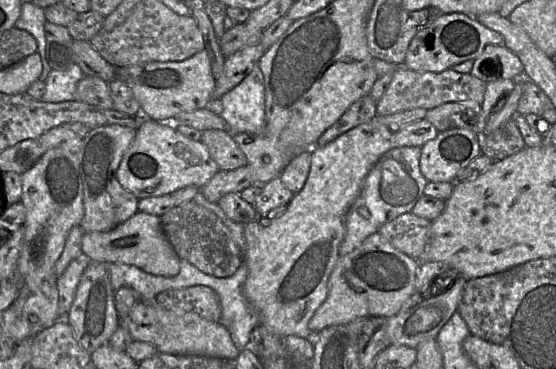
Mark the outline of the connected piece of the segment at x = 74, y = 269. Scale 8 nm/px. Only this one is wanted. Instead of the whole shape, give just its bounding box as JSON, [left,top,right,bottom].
[57,253,92,317]

